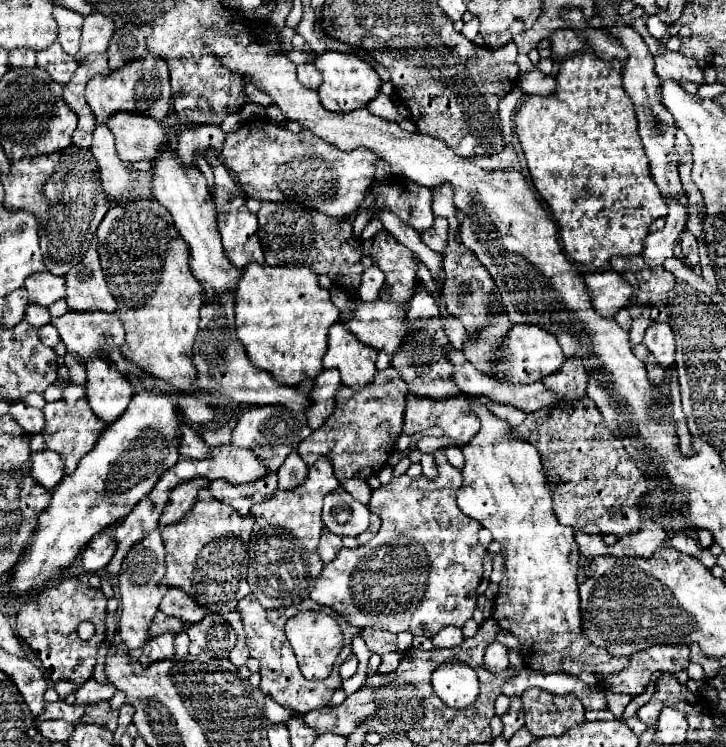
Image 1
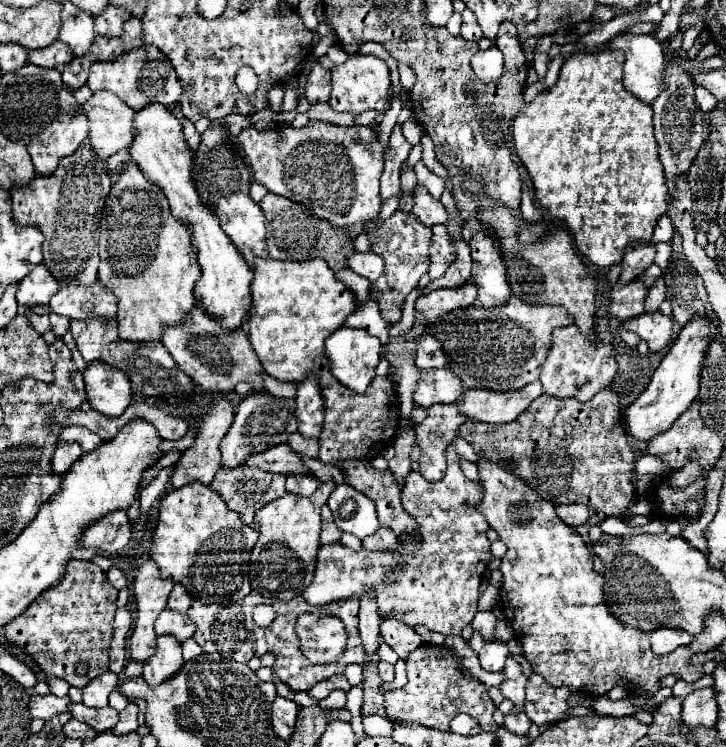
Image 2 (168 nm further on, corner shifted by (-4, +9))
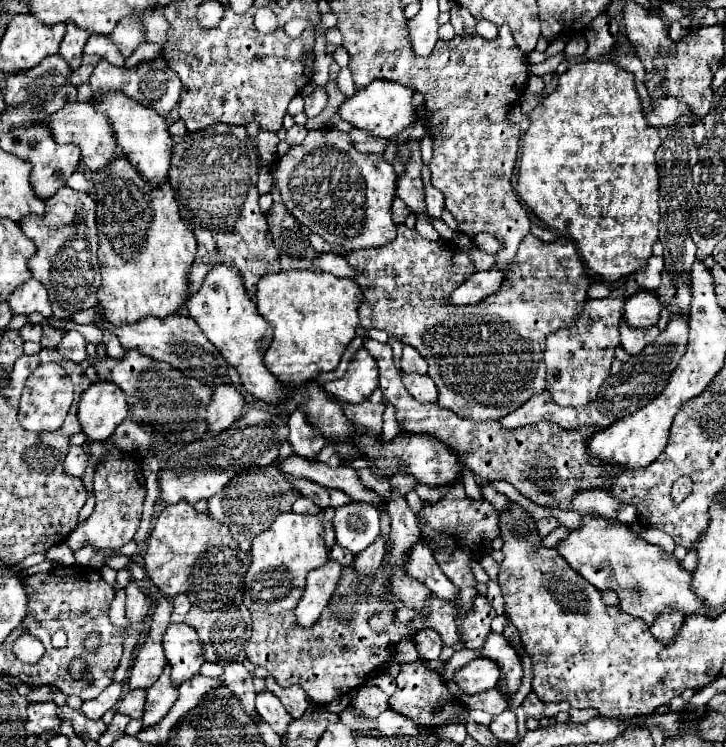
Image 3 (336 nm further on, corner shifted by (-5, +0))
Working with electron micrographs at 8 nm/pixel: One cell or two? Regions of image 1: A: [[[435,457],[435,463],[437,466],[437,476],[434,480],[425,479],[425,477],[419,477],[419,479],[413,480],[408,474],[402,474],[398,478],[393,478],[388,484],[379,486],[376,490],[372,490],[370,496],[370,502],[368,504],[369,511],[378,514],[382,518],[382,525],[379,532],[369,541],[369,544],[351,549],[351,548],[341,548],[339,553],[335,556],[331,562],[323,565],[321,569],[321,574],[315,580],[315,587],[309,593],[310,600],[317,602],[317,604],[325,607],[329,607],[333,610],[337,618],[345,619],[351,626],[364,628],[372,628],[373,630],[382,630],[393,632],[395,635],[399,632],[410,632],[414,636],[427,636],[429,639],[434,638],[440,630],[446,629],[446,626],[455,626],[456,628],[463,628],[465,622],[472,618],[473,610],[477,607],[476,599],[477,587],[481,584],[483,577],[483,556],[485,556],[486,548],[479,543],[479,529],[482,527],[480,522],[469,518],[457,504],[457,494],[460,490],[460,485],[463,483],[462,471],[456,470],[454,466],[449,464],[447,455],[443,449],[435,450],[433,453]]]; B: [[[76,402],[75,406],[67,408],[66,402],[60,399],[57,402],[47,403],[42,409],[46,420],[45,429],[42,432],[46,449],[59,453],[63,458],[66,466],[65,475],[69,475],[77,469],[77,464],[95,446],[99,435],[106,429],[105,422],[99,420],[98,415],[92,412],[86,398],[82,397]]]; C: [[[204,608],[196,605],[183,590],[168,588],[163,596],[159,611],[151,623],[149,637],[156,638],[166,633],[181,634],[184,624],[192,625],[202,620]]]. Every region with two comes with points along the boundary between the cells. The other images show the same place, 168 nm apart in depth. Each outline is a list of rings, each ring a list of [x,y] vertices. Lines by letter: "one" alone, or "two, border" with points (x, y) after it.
A: one
B: one
C: two, border (159, 611), (167, 615), (176, 616), (184, 623)

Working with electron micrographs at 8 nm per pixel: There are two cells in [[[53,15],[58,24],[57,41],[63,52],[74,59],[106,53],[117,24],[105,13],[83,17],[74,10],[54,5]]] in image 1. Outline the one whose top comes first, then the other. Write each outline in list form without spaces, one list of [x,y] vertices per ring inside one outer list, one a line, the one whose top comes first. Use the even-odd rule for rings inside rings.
[[[54,5],[53,15],[58,24],[57,41],[63,52],[74,59],[79,58],[84,17],[61,5]]]
[[[105,13],[84,16],[79,58],[93,53],[106,53],[117,24]]]

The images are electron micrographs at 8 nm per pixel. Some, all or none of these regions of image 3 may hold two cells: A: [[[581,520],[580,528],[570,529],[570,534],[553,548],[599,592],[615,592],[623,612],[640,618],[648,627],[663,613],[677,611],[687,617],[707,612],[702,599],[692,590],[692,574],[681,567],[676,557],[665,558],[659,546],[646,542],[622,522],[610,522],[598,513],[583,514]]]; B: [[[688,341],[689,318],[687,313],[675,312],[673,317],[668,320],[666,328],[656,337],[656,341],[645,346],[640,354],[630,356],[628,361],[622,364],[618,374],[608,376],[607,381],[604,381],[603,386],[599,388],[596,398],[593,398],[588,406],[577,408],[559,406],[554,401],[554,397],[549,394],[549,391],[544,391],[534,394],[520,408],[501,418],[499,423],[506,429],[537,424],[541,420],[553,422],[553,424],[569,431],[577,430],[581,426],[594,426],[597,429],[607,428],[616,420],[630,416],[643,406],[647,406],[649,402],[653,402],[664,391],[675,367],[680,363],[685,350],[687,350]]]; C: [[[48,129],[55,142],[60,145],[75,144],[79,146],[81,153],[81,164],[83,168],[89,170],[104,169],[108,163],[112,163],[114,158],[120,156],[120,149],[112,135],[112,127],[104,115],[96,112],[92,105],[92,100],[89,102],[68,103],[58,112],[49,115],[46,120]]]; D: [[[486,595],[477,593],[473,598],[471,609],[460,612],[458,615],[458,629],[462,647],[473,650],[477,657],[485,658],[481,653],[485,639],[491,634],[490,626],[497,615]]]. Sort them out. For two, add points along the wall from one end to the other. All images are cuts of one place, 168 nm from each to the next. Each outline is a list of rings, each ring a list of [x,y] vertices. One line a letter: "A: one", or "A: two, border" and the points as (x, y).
A: one
B: one
C: one
D: one

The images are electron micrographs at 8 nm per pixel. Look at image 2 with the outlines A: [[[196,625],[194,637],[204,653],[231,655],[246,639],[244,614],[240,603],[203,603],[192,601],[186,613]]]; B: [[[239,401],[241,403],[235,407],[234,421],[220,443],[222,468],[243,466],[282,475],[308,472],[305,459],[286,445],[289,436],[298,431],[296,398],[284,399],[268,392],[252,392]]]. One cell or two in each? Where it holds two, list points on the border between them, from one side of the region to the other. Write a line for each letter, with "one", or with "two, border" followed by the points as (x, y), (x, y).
A: one
B: two, border (285, 443), (275, 444), (272, 447), (253, 452), (240, 465)

